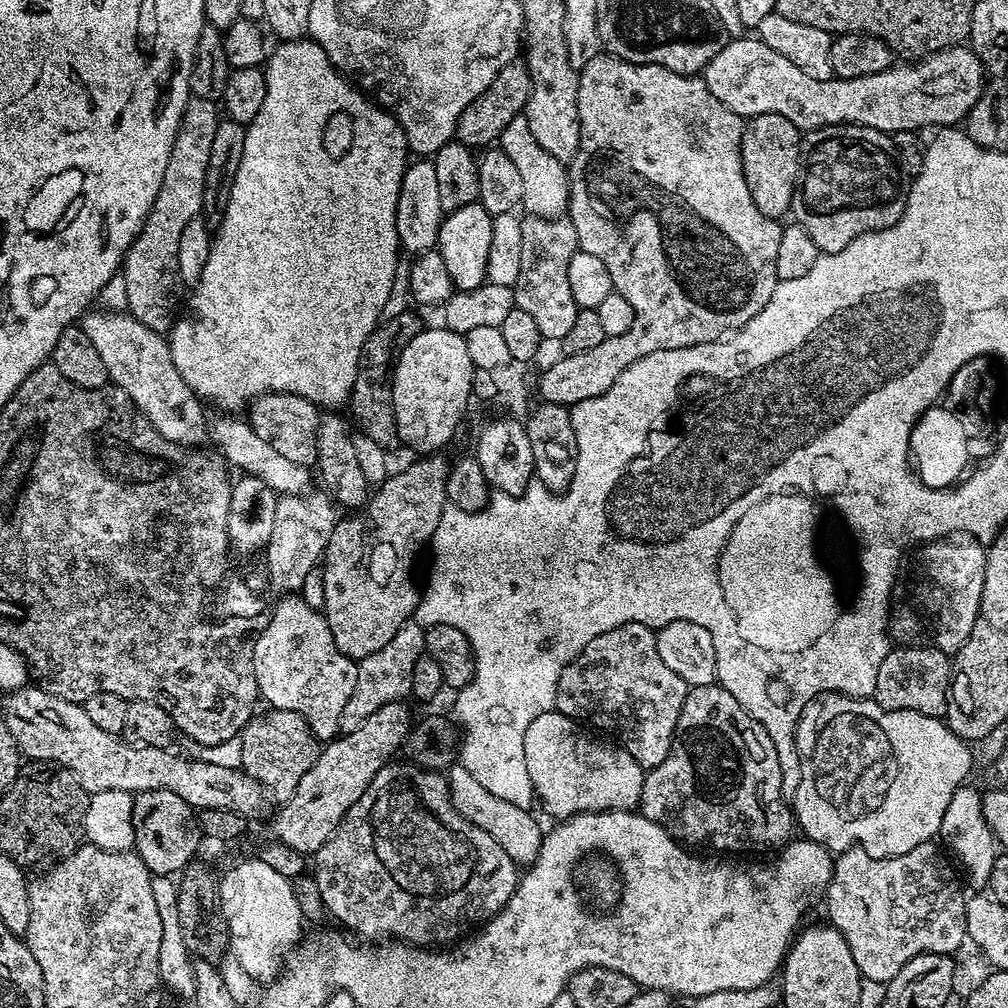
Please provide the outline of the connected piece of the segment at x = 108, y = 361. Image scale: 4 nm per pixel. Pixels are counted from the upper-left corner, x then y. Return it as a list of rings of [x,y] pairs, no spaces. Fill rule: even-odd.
[[[88,310],[82,316],[82,327],[87,337],[94,342],[95,349],[98,350],[99,357],[102,358],[103,365],[108,371],[108,379],[116,387],[121,388],[134,402],[134,406],[152,424],[162,438],[166,438],[175,444],[185,444],[187,448],[200,448],[210,440],[210,420],[204,417],[205,405],[199,396],[186,386],[186,378],[178,374],[178,366],[174,366],[174,358],[170,354],[170,346],[167,339],[161,333],[150,330],[150,326],[142,326],[127,311],[109,312],[107,310]]]

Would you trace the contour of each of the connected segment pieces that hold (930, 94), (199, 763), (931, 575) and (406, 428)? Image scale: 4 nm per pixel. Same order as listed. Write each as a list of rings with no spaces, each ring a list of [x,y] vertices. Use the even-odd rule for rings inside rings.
[[[758,38],[744,39],[729,39],[720,52],[714,54],[714,58],[710,58],[702,73],[703,82],[710,94],[714,94],[714,98],[718,98],[742,118],[751,118],[758,114],[782,114],[790,118],[790,122],[794,122],[794,126],[801,130],[825,128],[831,124],[861,124],[889,134],[915,132],[925,130],[924,128],[959,125],[967,117],[974,102],[978,102],[982,91],[982,65],[968,46],[943,48],[941,52],[933,52],[931,56],[925,56],[915,62],[901,63],[904,64],[901,68],[893,66],[885,72],[859,76],[853,80],[819,80],[810,78],[810,74],[794,66],[790,58],[782,58],[778,50],[770,50],[770,46],[766,46]]]
[[[18,688],[9,691],[4,700],[2,717],[16,747],[27,759],[29,756],[32,760],[49,760],[56,764],[52,766],[72,773],[89,793],[122,790],[135,794],[170,790],[170,794],[178,794],[178,798],[194,810],[230,810],[245,818],[269,815],[268,793],[239,767],[227,768],[212,760],[187,760],[184,756],[175,756],[175,751],[167,748],[130,744],[120,736],[106,734],[106,730],[94,726],[82,704],[63,700],[61,696],[40,688]]]
[[[941,538],[929,540],[923,545],[924,553],[920,560],[924,563],[924,573],[920,576],[920,604],[923,615],[932,623],[932,636],[935,647],[944,652],[955,654],[970,638],[970,630],[974,630],[974,622],[978,618],[978,610],[982,602],[982,582],[986,582],[985,545],[971,538]]]
[[[445,326],[439,328],[425,327],[402,350],[396,360],[392,374],[392,397],[394,398],[394,418],[396,419],[396,434],[399,443],[409,444],[417,448],[420,454],[436,454],[441,451],[443,444],[452,440],[464,411],[468,408],[468,400],[472,395],[472,359],[466,350],[464,336]]]

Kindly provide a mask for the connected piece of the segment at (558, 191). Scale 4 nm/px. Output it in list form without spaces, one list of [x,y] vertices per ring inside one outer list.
[[[523,114],[515,116],[502,130],[498,146],[514,162],[518,174],[522,174],[522,198],[520,203],[523,211],[530,216],[541,216],[542,218],[563,217],[568,210],[568,170],[565,161],[554,158],[554,154],[546,154],[542,146],[530,134],[528,120]]]

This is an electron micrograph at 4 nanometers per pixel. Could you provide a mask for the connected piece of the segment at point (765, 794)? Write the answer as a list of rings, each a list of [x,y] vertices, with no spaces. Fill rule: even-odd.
[[[714,683],[697,688],[689,687],[688,697],[682,706],[682,714],[676,723],[676,736],[672,739],[670,754],[666,754],[666,758],[658,767],[647,769],[638,811],[641,816],[650,818],[650,822],[658,822],[658,826],[662,826],[675,840],[679,840],[685,846],[695,846],[697,849],[717,848],[720,851],[717,853],[720,854],[760,852],[763,848],[776,850],[789,843],[790,837],[793,835],[793,833],[791,834],[792,828],[794,832],[794,812],[789,801],[788,804],[784,801],[784,791],[786,791],[786,788],[782,778],[782,770],[778,766],[778,750],[774,750],[774,742],[770,742],[770,734],[766,734],[763,726],[739,704],[737,698],[734,698],[729,690],[722,688],[718,683]]]

